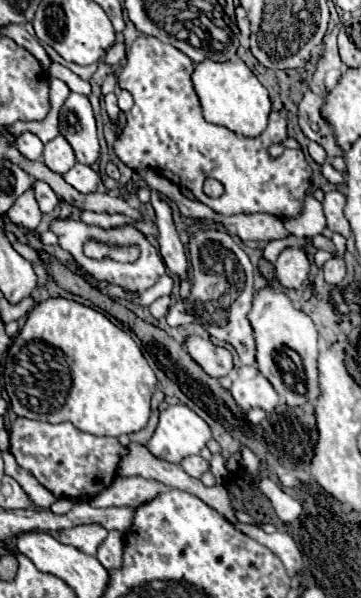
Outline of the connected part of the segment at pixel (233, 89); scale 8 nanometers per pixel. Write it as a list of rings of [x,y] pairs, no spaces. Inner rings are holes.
[[[210,58],[196,62],[192,72],[192,84],[198,94],[202,114],[208,122],[226,126],[240,136],[258,136],[268,124],[268,114],[272,110],[268,90],[258,82],[254,72],[242,60],[214,62]]]

